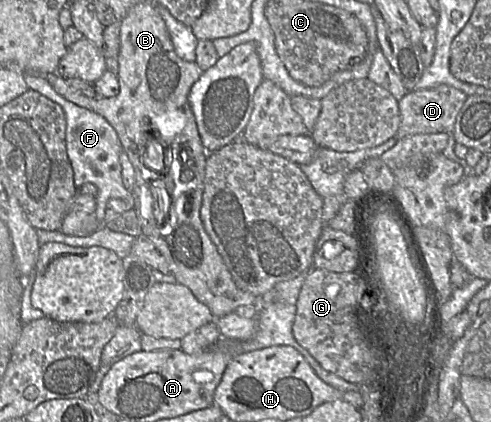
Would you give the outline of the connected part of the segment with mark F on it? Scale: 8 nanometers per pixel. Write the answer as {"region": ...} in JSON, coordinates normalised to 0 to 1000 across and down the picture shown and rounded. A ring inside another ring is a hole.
{"region":[[[59,173],[51,178],[51,194],[59,213],[69,213],[98,235],[122,249],[134,273],[134,348],[136,365],[151,405],[151,431],[161,445],[173,434],[196,438],[196,498],[191,507],[206,528],[214,524],[214,498],[218,479],[228,469],[253,472],[271,481],[273,469],[253,441],[248,422],[248,393],[244,370],[251,358],[242,322],[234,303],[206,273],[181,258],[163,254],[118,223],[92,178]]]}

